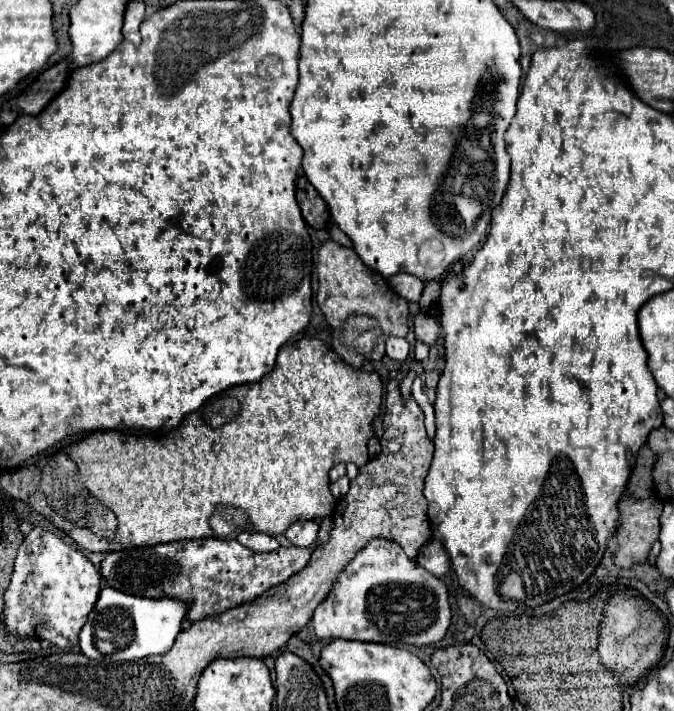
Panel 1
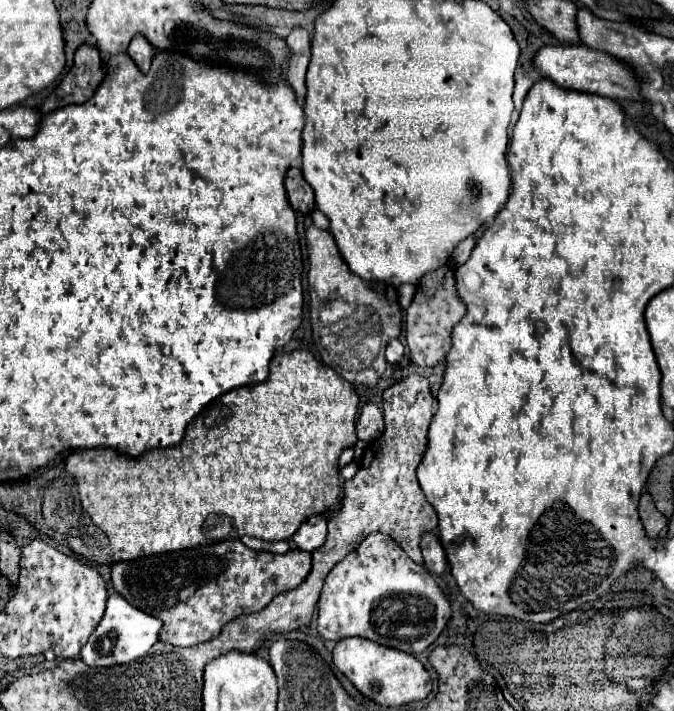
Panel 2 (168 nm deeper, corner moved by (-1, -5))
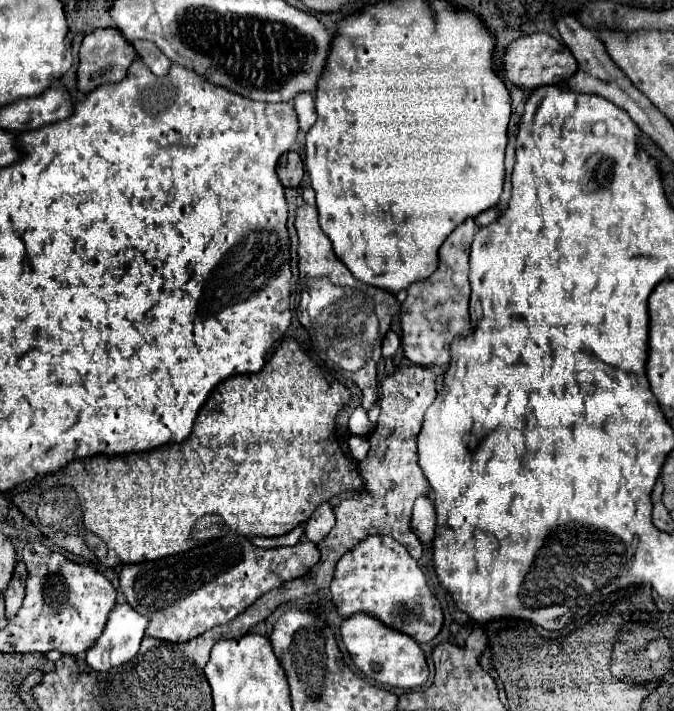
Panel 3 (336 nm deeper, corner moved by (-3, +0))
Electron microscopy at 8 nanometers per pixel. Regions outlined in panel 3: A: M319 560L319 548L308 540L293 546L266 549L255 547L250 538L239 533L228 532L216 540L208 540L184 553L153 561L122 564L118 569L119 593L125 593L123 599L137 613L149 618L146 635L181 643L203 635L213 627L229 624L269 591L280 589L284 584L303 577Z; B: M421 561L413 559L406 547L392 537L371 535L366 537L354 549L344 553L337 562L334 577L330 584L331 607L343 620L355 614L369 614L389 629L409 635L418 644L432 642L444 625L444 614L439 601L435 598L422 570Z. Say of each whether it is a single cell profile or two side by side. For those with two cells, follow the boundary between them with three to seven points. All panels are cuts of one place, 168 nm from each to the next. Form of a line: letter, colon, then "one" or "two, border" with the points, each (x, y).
A: one
B: one

